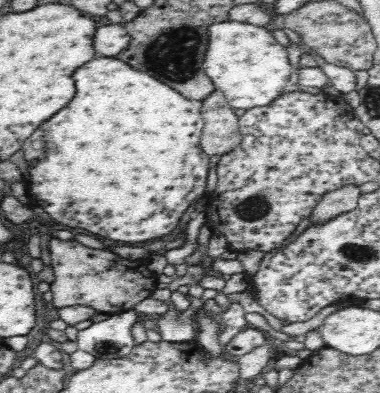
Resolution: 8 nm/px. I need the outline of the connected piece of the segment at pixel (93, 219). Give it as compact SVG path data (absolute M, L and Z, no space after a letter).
M99 57L99 59L91 59L89 63L85 63L81 69L77 69L73 73L75 79L75 87L77 93L73 97L73 101L61 109L53 119L45 121L45 125L41 125L29 140L24 142L23 153L25 161L30 164L29 176L31 179L26 183L28 193L33 204L39 205L57 221L57 223L65 223L67 227L79 227L85 229L89 233L95 233L99 237L120 241L128 245L140 245L149 240L162 240L169 235L177 225L179 219L191 214L190 211L194 203L201 198L208 187L207 179L210 177L211 163L209 163L210 155L203 153L201 149L201 139L204 131L204 120L202 119L201 109L202 101L191 101L185 99L181 93L177 93L175 89L169 89L169 85L153 79L147 73L141 73L137 69L133 69L131 65L113 59L113 57Z

